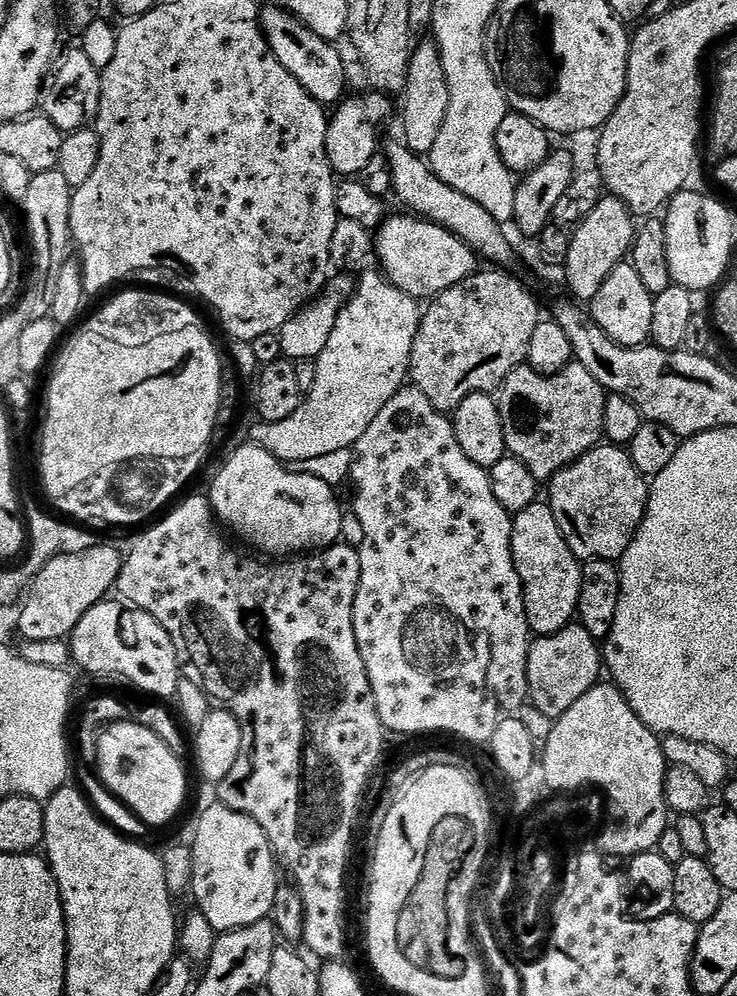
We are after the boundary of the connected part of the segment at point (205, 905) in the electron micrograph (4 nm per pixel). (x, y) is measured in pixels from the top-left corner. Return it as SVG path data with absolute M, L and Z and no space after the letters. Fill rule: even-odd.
M219 802L213 803L213 805L213 808L208 808L201 814L200 821L196 824L196 837L190 840L193 856L190 895L192 894L196 899L195 907L202 914L206 914L210 926L214 926L216 933L223 934L271 917L278 883L278 877L276 877L278 861L262 826L258 826L258 822L254 822L254 818L250 818L238 810L230 810Z

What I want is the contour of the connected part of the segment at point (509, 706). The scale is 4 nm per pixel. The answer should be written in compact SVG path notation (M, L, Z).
M415 386L401 388L398 394L394 394L394 398L390 398L390 402L386 402L386 406L382 406L382 411L378 413L378 418L374 418L374 422L370 422L370 427L366 430L366 434L362 434L362 438L358 438L354 451L355 456L351 468L350 484L356 487L356 520L360 523L361 536L360 544L358 543L360 581L358 582L358 594L354 598L354 634L358 642L358 650L362 654L362 662L366 666L366 674L370 678L370 690L374 690L374 702L378 706L380 721L383 722L385 729L389 733L449 732L450 735L461 736L462 739L469 740L472 744L487 745L491 741L494 730L498 730L500 721L509 714L519 713L522 705L528 700L528 645L530 643L530 629L528 627L528 619L524 613L524 587L512 557L513 517L504 509L502 502L498 502L498 498L494 498L494 486L488 477L489 469L478 466L478 462L470 462L470 458L466 458L462 446L458 446L458 438L454 434L454 426L451 419L445 413L439 412L434 406L434 402L430 402L430 398L426 398L426 394L422 394L422 390L418 390Z

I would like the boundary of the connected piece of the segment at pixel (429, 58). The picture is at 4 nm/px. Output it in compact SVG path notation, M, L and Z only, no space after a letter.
M431 39L424 40L415 45L410 58L410 70L406 78L406 86L402 93L404 99L404 136L403 139L411 152L427 154L434 146L438 134L442 130L442 122L446 122L446 110L450 110L450 86L446 82L446 70L442 66L440 47Z

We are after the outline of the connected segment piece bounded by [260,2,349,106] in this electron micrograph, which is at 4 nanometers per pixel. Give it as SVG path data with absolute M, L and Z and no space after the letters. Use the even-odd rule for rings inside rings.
M279 3L264 4L260 9L260 29L278 62L289 74L294 74L306 94L313 96L318 103L335 106L345 99L348 88L348 68L344 65L344 56L336 49L331 40L322 38L322 34L314 34L310 26L280 7Z

